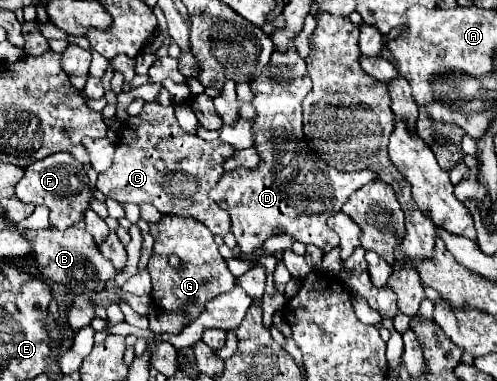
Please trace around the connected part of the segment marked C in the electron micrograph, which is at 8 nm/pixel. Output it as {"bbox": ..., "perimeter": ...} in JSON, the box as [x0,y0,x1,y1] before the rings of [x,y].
{"bbox":[96,91,236,237],"perimeter":[[[162,91],[156,101],[144,105],[140,115],[130,117],[122,125],[114,163],[108,171],[98,175],[96,187],[104,197],[118,203],[152,203],[160,213],[190,215],[204,223],[214,235],[224,237],[230,233],[230,217],[208,197],[208,193],[224,175],[224,161],[228,161],[234,151],[236,149],[222,139],[204,141],[178,127],[172,99]]]}

